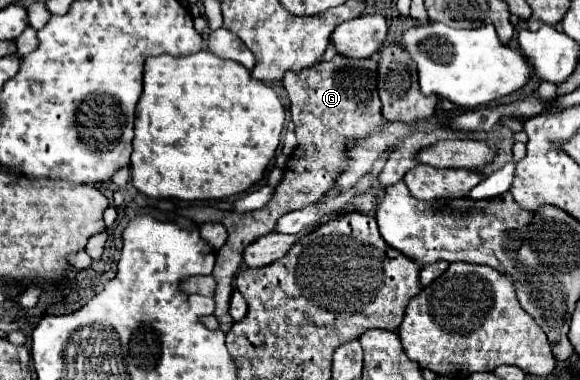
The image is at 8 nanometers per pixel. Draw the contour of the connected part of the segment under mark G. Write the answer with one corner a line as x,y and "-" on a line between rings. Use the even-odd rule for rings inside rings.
334,55
328,63
318,63
314,67
302,69
300,73
286,73
282,79
292,107
292,123
296,125
294,133
298,137
298,147
290,155
284,179
276,187
270,203
262,209
248,211
248,213
234,213
234,211
190,211
188,217
194,223
208,223
216,221
222,223
228,229
228,241
218,251
216,267
214,267
214,279
216,279
216,319
220,323
222,331
228,331
232,327
232,317
228,313
228,303
232,295
232,277
240,269
242,263
242,251
246,245
254,243
262,235
268,235
274,231
276,221
296,209
304,209
308,203
316,203
322,195
326,195
336,175
342,173
344,167
344,139
364,139
380,131
384,117
380,113
380,99
376,89
376,67
378,57
374,59
350,59
342,55

